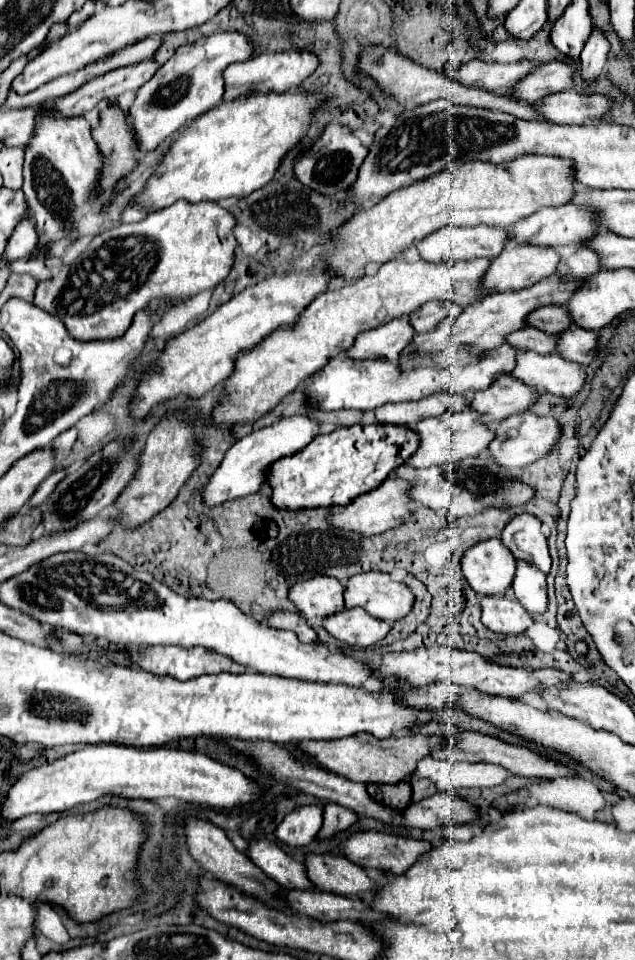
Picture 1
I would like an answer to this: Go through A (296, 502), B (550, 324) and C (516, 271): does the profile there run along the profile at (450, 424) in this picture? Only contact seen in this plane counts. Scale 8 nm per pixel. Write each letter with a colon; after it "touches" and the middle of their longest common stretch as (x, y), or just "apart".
A: touches (418, 443)
B: apart
C: apart

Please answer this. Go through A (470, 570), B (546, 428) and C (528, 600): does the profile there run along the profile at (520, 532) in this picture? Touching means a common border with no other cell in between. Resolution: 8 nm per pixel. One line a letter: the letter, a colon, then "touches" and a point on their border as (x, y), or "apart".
A: touches (508, 549)
B: apart
C: touches (532, 565)

